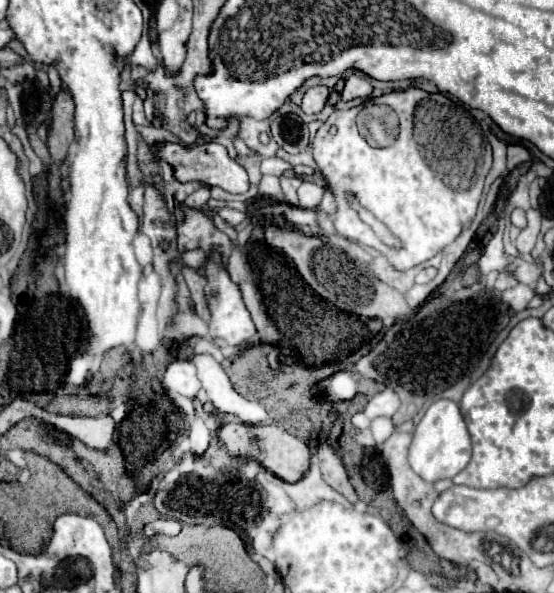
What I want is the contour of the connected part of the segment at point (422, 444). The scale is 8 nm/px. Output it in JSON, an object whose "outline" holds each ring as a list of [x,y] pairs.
{"outline":[[[451,399],[435,401],[415,427],[413,443],[409,449],[409,465],[417,475],[433,483],[437,479],[455,477],[469,463],[469,459],[471,459],[471,437],[459,411],[459,405]]]}

